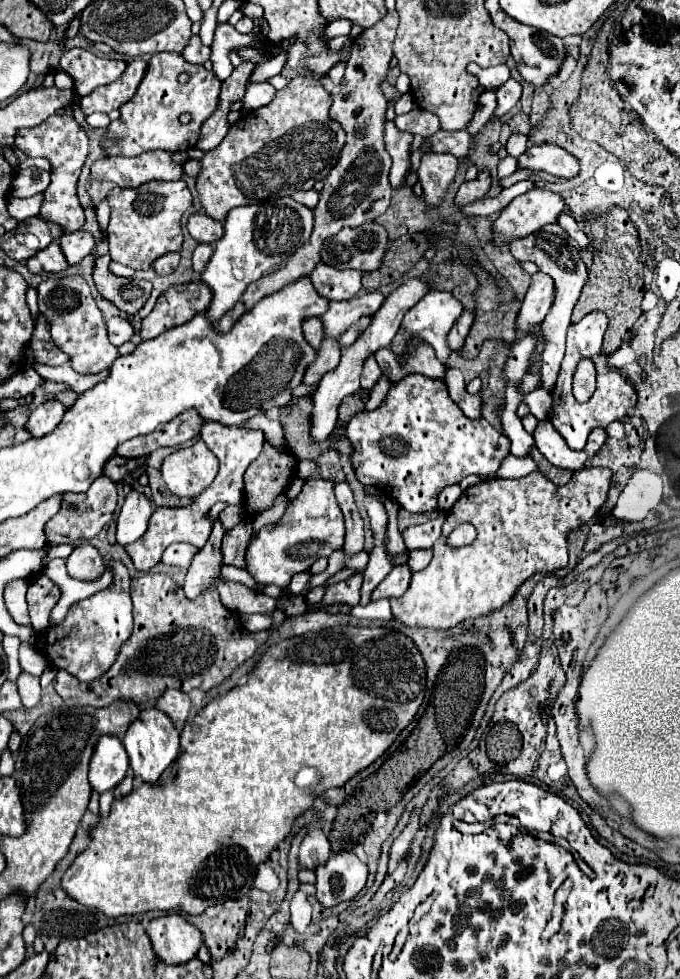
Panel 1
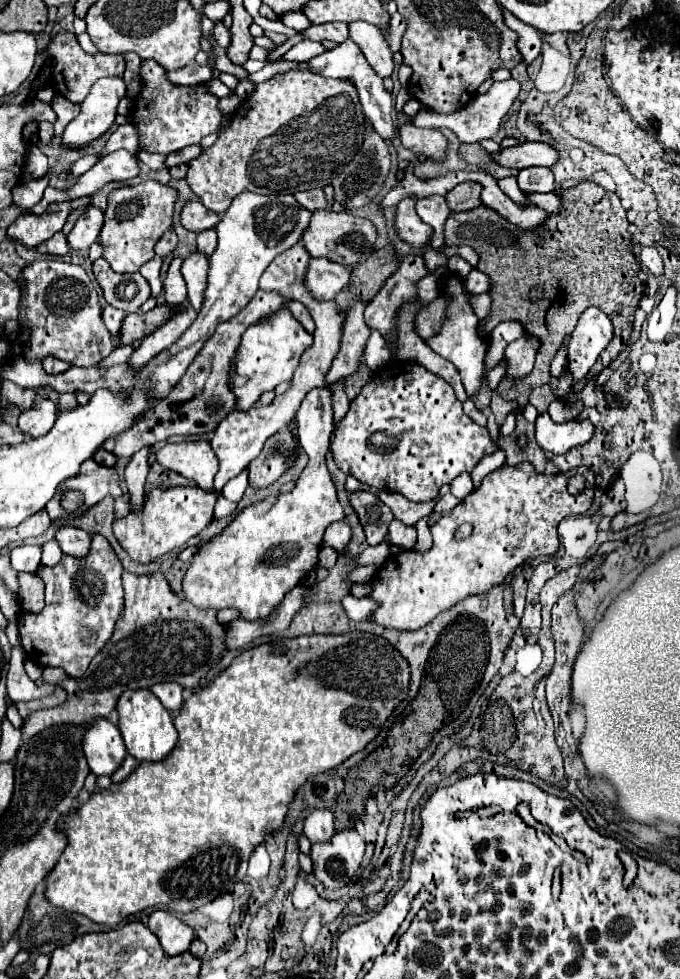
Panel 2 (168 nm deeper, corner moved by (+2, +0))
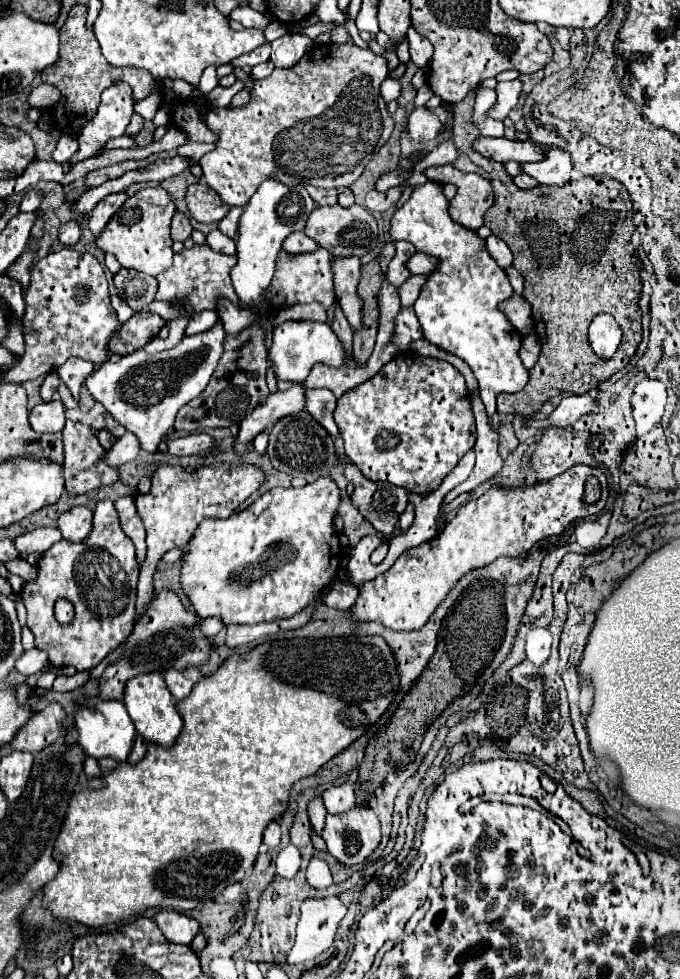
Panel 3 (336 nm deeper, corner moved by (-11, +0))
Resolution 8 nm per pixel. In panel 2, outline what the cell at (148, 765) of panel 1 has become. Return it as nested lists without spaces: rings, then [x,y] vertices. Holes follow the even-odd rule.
[[[139,688],[123,692],[117,702],[117,714],[119,714],[119,730],[123,734],[127,752],[133,754],[139,762],[141,760],[161,760],[165,754],[169,754],[177,742],[177,730],[173,726],[171,714],[163,708],[163,704],[153,696],[151,690]]]

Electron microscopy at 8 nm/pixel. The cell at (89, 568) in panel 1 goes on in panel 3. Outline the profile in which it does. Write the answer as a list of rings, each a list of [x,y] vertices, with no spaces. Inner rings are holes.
[[[74,506],[58,518],[58,528],[60,528],[62,536],[70,542],[86,540],[86,536],[90,536],[90,528],[92,528],[92,512],[88,508]]]

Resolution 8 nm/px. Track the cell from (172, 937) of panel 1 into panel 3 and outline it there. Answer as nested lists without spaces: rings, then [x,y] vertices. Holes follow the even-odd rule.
[[[162,910],[156,914],[154,920],[162,930],[162,934],[174,944],[190,946],[194,936],[200,932],[200,924],[194,918],[180,914],[176,910]]]

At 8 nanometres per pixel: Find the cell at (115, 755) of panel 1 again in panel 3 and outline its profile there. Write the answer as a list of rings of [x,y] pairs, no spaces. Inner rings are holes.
[[[88,698],[86,704],[82,704],[74,712],[74,722],[76,722],[76,730],[78,730],[78,742],[88,756],[92,756],[96,760],[114,758],[116,762],[126,762],[126,758],[134,746],[136,728],[122,702],[116,702],[116,700],[104,702],[100,698]]]

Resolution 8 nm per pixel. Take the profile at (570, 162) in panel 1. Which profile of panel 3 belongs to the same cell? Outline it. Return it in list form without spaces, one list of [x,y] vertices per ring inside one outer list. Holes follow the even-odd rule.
[[[478,138],[474,142],[474,150],[478,150],[482,156],[492,158],[496,162],[538,162],[546,152],[534,144],[532,140],[520,142],[520,140],[506,140],[506,138]]]

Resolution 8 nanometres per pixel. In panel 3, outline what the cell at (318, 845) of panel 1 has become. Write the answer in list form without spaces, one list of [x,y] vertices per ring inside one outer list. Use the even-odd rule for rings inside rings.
[[[344,782],[340,786],[332,786],[330,790],[326,790],[322,794],[322,800],[324,800],[326,812],[332,816],[348,812],[354,806],[354,788],[350,782]]]

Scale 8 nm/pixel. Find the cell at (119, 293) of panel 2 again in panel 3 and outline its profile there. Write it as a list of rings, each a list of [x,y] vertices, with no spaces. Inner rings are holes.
[[[120,268],[118,274],[114,274],[114,286],[118,290],[118,296],[134,310],[146,310],[150,302],[156,300],[158,282],[154,276],[146,276],[138,270],[126,270]]]

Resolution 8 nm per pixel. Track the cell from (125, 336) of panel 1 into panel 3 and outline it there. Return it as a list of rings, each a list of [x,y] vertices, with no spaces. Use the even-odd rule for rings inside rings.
[[[112,296],[112,308],[116,310],[120,324],[124,324],[124,322],[134,314],[134,312],[132,312],[132,308],[130,308],[122,298],[118,298],[118,296]]]

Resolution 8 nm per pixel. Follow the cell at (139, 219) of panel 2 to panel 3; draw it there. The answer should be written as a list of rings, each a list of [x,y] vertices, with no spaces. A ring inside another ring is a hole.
[[[142,188],[132,198],[128,198],[122,208],[112,216],[110,224],[96,238],[100,250],[116,256],[122,268],[134,268],[144,274],[158,276],[168,270],[172,264],[172,238],[170,238],[170,222],[174,218],[176,204],[172,196],[162,188]]]

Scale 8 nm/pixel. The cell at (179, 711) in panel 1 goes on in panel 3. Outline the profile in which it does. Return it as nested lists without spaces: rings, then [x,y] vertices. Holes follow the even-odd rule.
[[[178,670],[166,672],[166,674],[164,674],[164,680],[166,680],[166,686],[168,686],[168,690],[172,692],[174,700],[184,700],[184,698],[190,694],[192,686],[194,686],[194,684],[192,684],[182,672],[178,672]]]

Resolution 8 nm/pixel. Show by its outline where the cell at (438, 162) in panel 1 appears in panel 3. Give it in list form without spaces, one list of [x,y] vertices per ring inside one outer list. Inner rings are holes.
[[[418,106],[410,112],[408,116],[408,134],[412,140],[416,142],[428,142],[428,140],[434,140],[442,130],[442,122],[438,120],[438,116],[424,108],[424,106]]]

